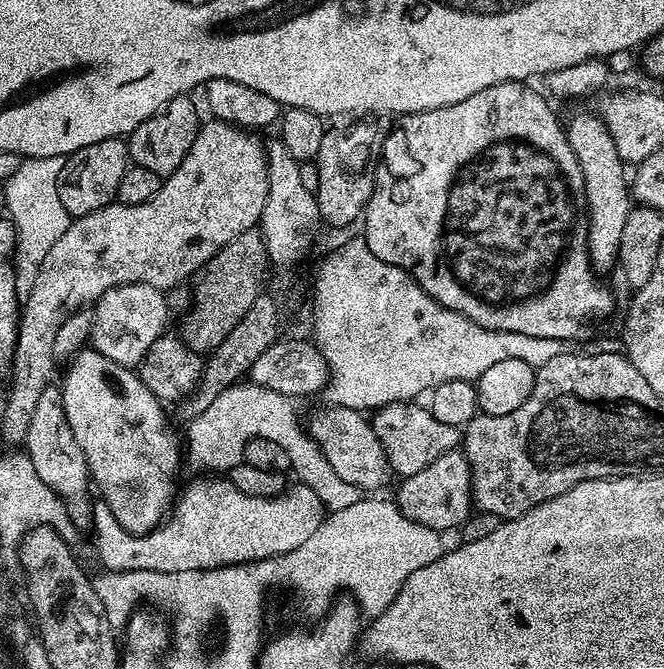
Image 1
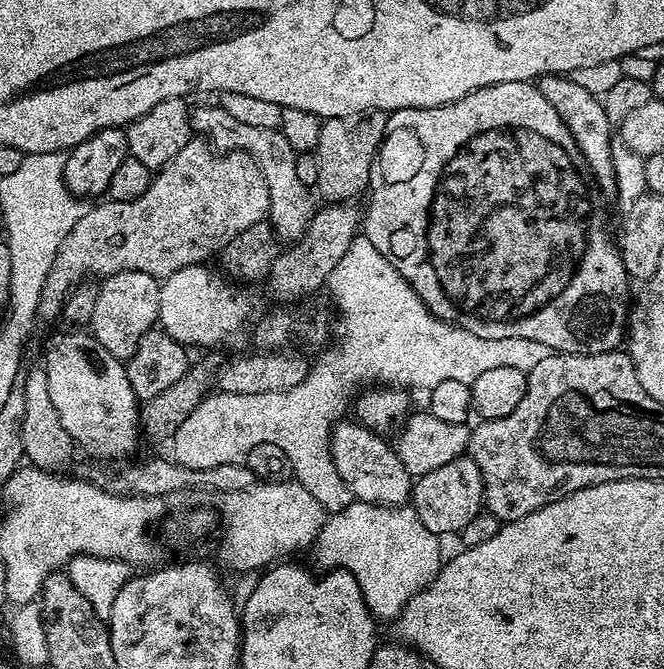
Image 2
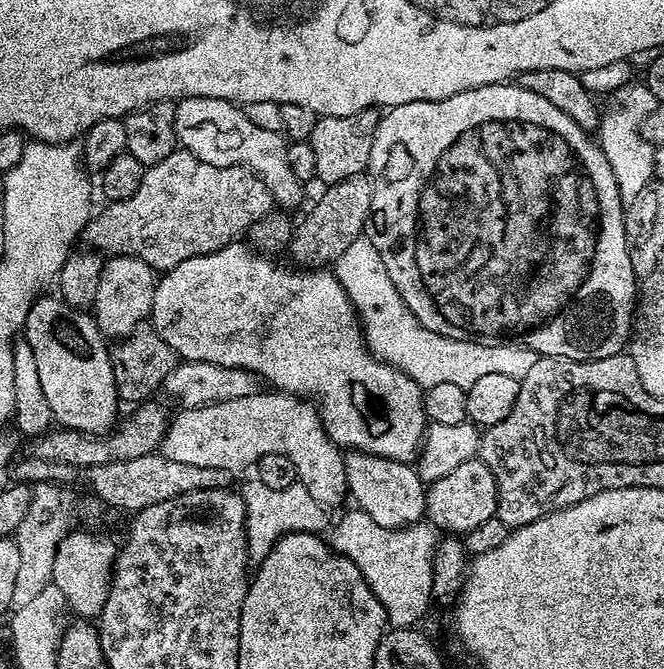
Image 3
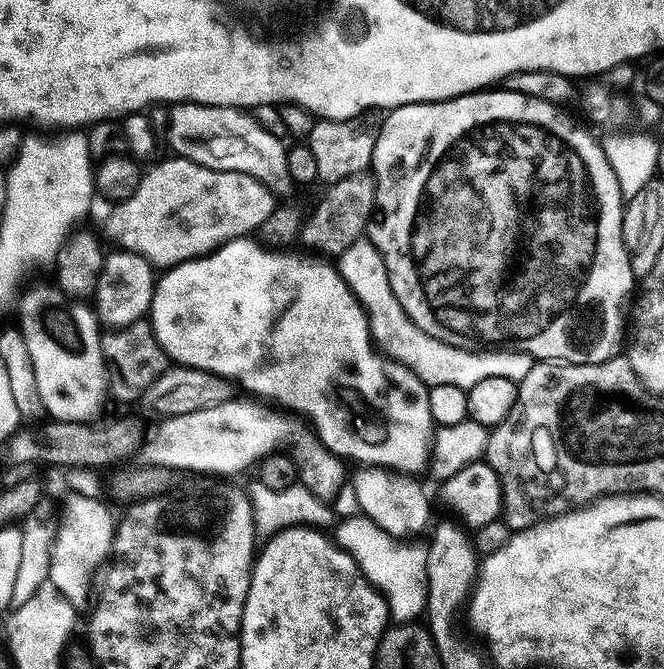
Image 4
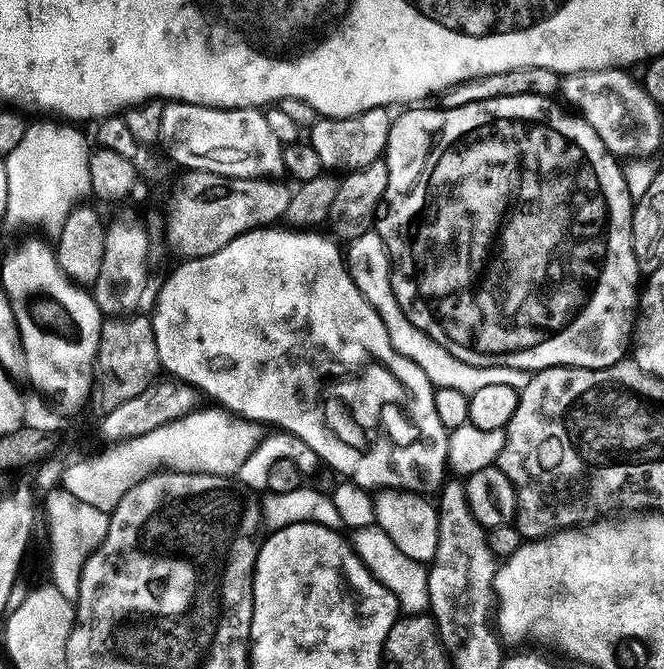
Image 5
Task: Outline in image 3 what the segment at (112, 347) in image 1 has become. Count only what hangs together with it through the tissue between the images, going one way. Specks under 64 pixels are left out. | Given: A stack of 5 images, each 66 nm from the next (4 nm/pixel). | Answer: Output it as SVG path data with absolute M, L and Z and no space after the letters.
M113 256L103 265L94 303L94 319L105 337L129 336L149 319L157 279L157 273L150 265L133 256Z

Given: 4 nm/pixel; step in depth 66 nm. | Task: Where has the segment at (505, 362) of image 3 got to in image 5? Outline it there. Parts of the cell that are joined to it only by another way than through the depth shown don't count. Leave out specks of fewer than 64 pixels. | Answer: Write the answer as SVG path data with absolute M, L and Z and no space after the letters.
M369 230L362 233L361 236L347 241L346 263L350 278L354 278L354 286L358 286L358 290L362 290L366 302L370 302L370 306L374 306L377 315L382 318L382 322L386 326L386 334L390 334L390 342L394 346L394 350L398 350L398 354L410 358L410 362L422 366L433 389L449 388L470 394L482 386L490 386L496 382L513 383L514 377L512 377L510 369L484 368L485 366L467 364L454 358L454 354L450 354L450 350L438 346L438 342L434 342L434 338L430 338L425 332L418 330L418 326L414 326L414 322L410 322L410 318L406 318L406 314L402 314L402 306L398 306L398 298L394 298L392 289L392 261L388 258L388 251L382 242L379 231Z

